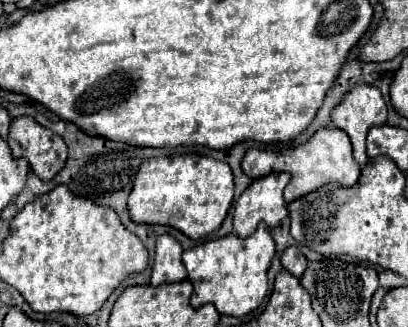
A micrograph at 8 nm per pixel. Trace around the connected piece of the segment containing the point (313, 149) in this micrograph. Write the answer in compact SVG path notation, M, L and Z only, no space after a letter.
M321 128L317 130L309 142L297 147L287 147L280 151L272 149L261 150L251 148L247 150L241 168L251 178L261 178L271 174L271 170L283 170L291 174L291 182L285 188L285 202L293 202L321 186L327 184L339 184L339 186L355 186L361 174L361 166L355 162L351 154L351 142L347 134L339 128Z

